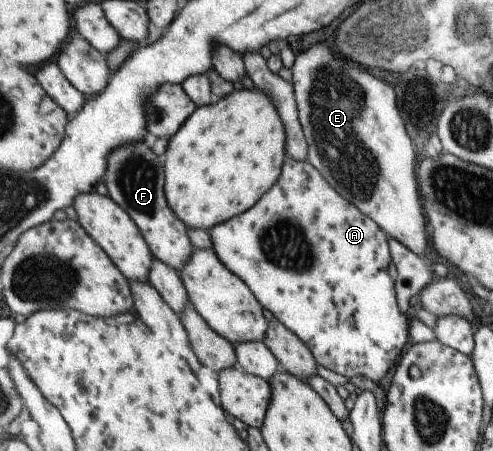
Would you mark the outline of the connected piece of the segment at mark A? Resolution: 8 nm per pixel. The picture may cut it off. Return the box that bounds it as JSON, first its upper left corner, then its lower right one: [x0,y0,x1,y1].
[208,157,409,385]

